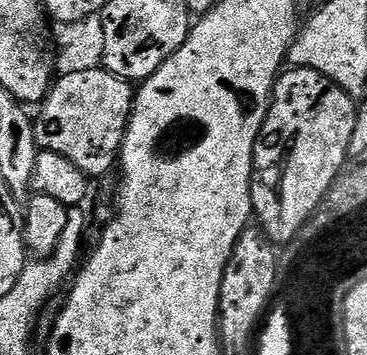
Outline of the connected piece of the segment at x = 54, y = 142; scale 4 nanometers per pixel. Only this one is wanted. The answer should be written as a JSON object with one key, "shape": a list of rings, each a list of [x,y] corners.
{"shape":[[[103,66],[78,70],[76,73],[63,73],[39,105],[40,113],[35,113],[37,149],[62,154],[62,158],[70,158],[70,162],[74,162],[74,166],[78,166],[78,170],[82,170],[85,177],[106,175],[111,168],[113,171],[117,167],[122,138],[126,134],[126,126],[132,113],[133,99],[133,85]]]}

